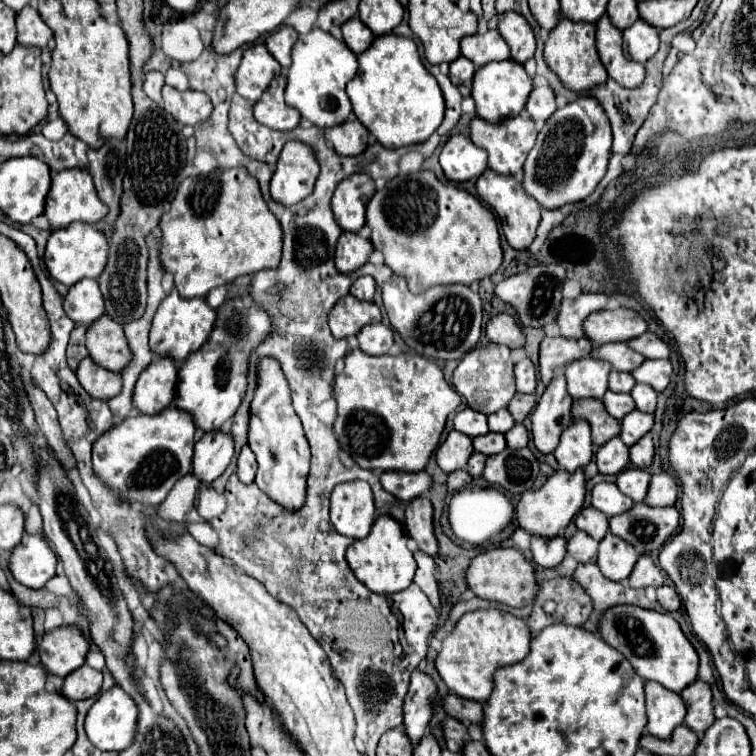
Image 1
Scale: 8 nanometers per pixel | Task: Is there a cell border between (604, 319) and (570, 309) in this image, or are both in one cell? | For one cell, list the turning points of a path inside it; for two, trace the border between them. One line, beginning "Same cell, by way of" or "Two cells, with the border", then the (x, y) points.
Two cells, with the border (584, 337), (583, 322), (585, 318), (593, 312), (604, 309)

